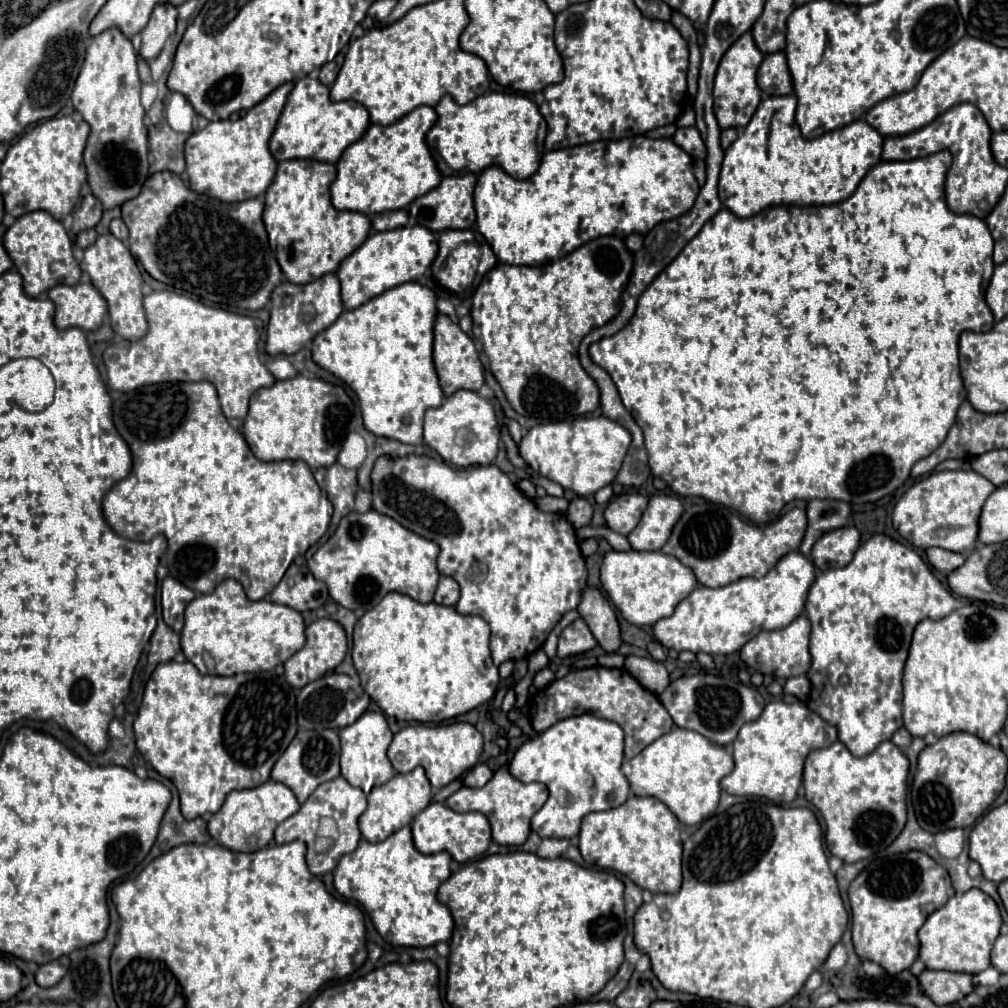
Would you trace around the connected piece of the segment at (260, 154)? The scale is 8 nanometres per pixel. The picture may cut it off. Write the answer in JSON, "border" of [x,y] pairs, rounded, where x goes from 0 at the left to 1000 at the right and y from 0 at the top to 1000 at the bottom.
{"border":[[[281,82],[269,94],[265,94],[265,98],[261,98],[251,108],[247,108],[243,116],[235,120],[207,122],[203,128],[191,132],[186,138],[184,160],[191,189],[215,195],[223,201],[233,201],[263,193],[275,170],[275,160],[267,150],[267,138],[271,134],[271,128],[275,124],[275,118],[281,110],[281,104],[289,88],[291,82]]]}

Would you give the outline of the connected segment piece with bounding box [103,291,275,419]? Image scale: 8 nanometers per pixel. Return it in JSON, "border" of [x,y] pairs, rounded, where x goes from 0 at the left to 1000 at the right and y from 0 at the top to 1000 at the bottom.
{"border":[[[152,289],[144,295],[142,303],[148,316],[148,330],[128,340],[126,346],[108,344],[102,350],[108,386],[130,388],[166,378],[209,378],[215,384],[223,414],[241,416],[247,406],[247,394],[255,386],[273,380],[273,374],[255,352],[259,332],[255,316],[205,305],[174,289]]]}

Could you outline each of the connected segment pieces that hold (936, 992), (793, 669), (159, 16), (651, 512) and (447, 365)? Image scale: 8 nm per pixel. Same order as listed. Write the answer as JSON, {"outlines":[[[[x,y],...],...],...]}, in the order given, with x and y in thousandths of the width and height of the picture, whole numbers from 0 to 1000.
{"outlines":[[[[918,961],[912,967],[912,975],[916,983],[926,991],[930,997],[941,997],[955,987],[961,987],[967,981],[965,967],[961,965],[947,965],[947,963],[922,963]]],[[[797,608],[785,620],[781,620],[779,624],[751,628],[735,644],[735,654],[743,662],[751,664],[757,670],[767,668],[769,664],[771,664],[771,670],[777,672],[777,674],[791,672],[791,670],[799,670],[801,664],[803,664],[803,658],[805,658],[805,650],[803,650],[803,628],[805,628],[805,618],[803,618],[801,610]]],[[[164,3],[164,5],[154,7],[146,27],[140,31],[138,55],[146,63],[150,63],[150,61],[154,61],[158,57],[164,41],[174,31],[174,23],[176,23],[176,9],[172,5]]],[[[648,491],[634,521],[624,529],[626,543],[630,547],[654,547],[662,539],[676,511],[678,499],[672,491]]],[[[436,313],[434,318],[432,318],[430,358],[432,358],[434,372],[436,372],[436,382],[438,382],[441,392],[449,392],[455,386],[475,388],[481,380],[479,362],[475,358],[475,350],[473,350],[473,344],[469,340],[469,336],[463,330],[459,330],[457,324],[449,316],[445,316],[443,313]]]]}

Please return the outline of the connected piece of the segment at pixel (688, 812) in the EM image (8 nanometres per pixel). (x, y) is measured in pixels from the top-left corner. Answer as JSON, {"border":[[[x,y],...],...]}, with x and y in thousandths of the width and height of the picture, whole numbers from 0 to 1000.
{"border":[[[668,721],[664,727],[640,741],[634,749],[622,753],[618,757],[618,767],[624,773],[630,789],[650,791],[662,797],[676,816],[691,818],[711,803],[715,789],[713,777],[727,765],[727,761],[727,749],[719,741],[705,737],[691,725]]]}

